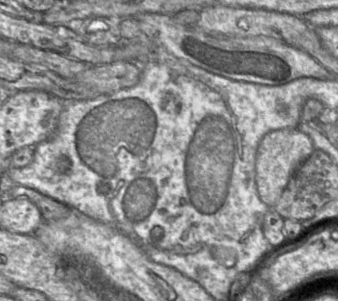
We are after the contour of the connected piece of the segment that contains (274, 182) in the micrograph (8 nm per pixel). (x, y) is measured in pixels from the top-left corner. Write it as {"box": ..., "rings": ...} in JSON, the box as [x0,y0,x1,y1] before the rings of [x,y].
{"box":[255,128,315,208],"rings":[[[298,128],[282,129],[267,133],[258,146],[255,162],[255,181],[259,197],[273,208],[291,176],[315,150],[311,138]]]}

